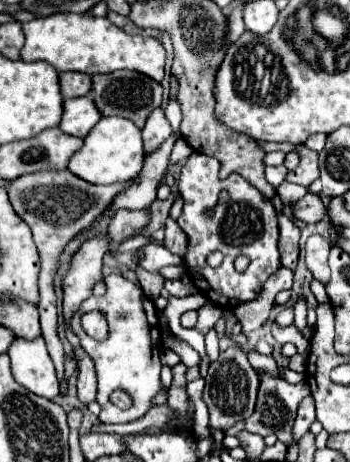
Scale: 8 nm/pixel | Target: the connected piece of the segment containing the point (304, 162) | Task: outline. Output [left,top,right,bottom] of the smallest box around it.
[287,145,319,189]

